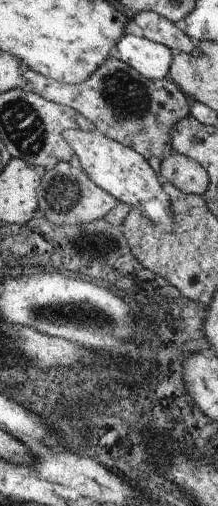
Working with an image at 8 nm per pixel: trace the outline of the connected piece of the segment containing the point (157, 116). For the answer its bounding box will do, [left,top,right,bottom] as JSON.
[23,54,191,161]

